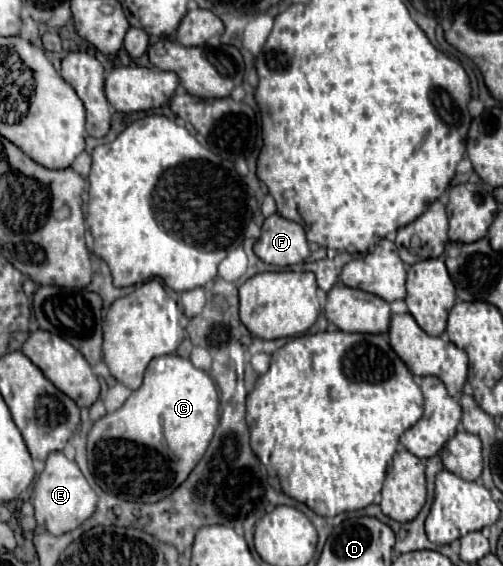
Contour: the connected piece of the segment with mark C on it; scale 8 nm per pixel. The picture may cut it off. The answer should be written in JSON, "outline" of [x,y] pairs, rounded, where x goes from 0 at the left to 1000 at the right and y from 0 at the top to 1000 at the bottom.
{"outline":[[[352,618],[300,636],[280,686],[260,693],[237,724],[197,739],[177,763],[173,813],[193,855],[213,873],[237,876],[252,887],[316,887],[332,880],[356,855],[368,852],[376,834],[404,809],[435,749],[431,724],[435,700],[412,657],[388,650],[372,633],[352,629]]]}

